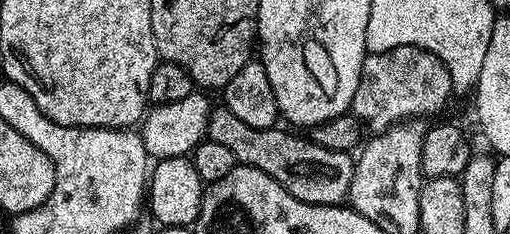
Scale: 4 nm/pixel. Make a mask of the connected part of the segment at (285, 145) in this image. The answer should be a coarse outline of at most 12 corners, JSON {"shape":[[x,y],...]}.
{"shape":[[224,105],[207,137],[311,205],[344,204],[354,156]]}

